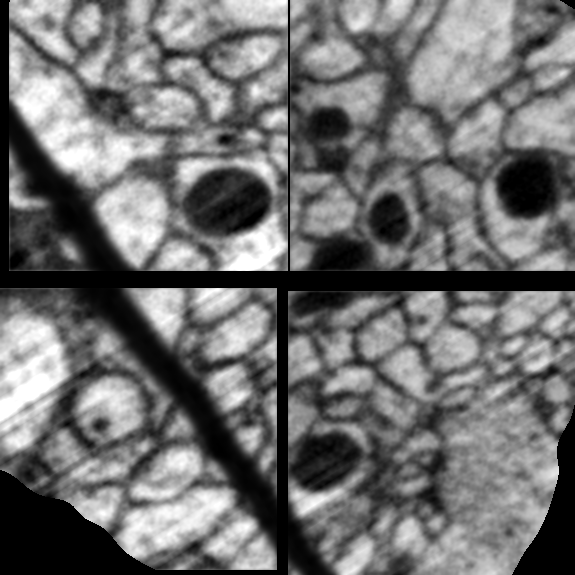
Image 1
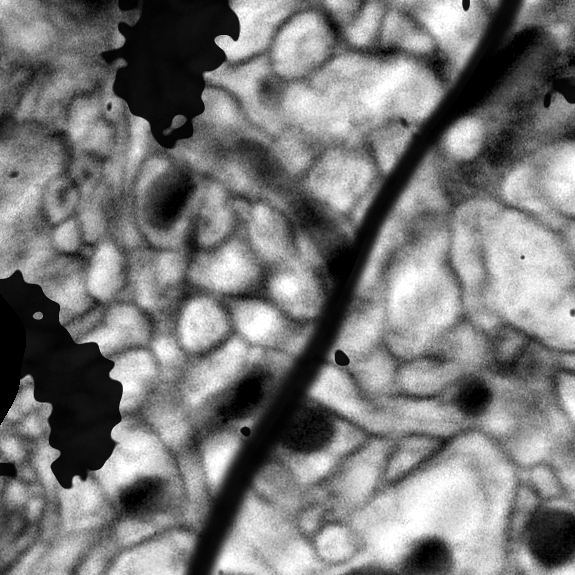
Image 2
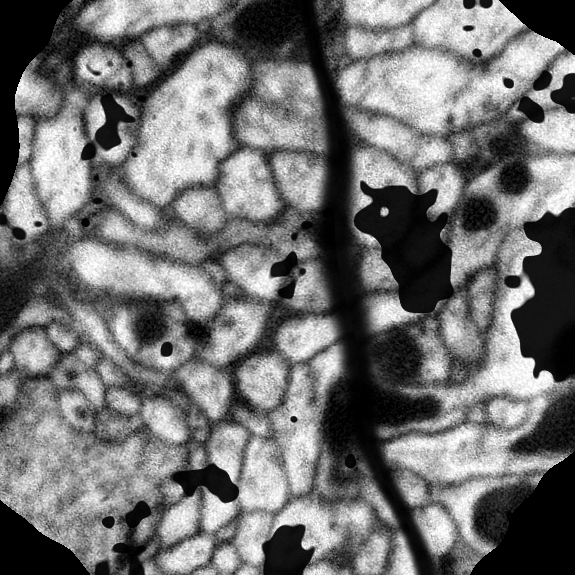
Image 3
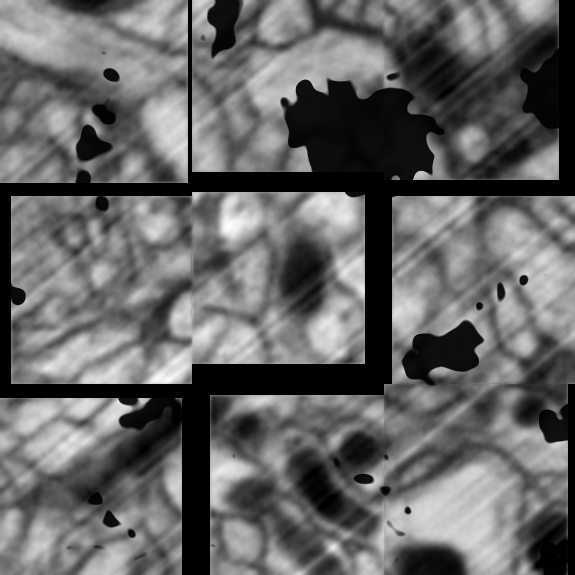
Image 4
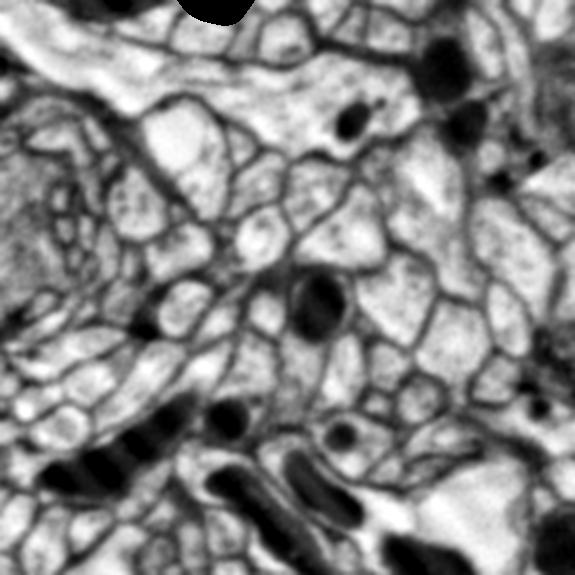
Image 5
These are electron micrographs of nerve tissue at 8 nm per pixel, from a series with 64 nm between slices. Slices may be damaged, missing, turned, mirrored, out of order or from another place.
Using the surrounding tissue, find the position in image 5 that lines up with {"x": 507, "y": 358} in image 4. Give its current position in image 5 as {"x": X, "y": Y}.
{"x": 499, "y": 354}

